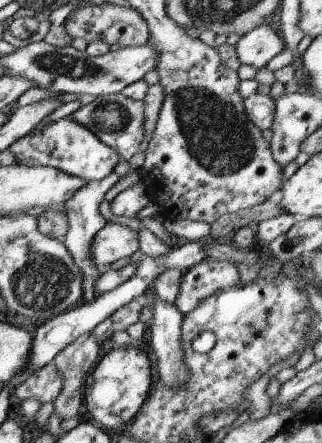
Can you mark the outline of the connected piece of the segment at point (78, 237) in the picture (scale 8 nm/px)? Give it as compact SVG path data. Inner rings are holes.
M113 171L101 178L101 180L87 181L87 184L83 184L69 200L65 200L62 204L68 226L62 243L67 249L67 252L69 252L73 264L75 264L75 266L79 268L79 272L81 272L81 278L83 278L83 280L81 280L81 290L83 290L81 300L83 300L83 304L91 304L91 302L99 296L97 292L93 292L93 284L95 284L95 280L99 278L100 273L97 268L95 268L95 264L91 262L91 240L93 240L93 236L95 236L106 223L105 219L99 214L99 204L101 204L105 192L117 181L118 176Z

